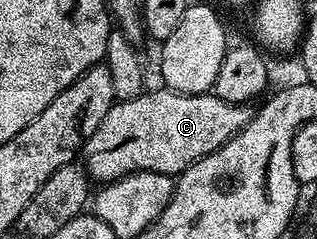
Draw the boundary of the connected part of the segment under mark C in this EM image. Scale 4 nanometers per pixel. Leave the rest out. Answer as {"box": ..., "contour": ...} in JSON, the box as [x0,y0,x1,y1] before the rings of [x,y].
{"box":[81,90,252,184],"contour":[[[144,90],[136,99],[120,99],[87,138],[81,152],[82,166],[96,184],[114,183],[134,171],[152,171],[177,177],[189,165],[221,149],[252,117],[250,106],[230,103],[214,93],[186,95],[180,91]]]}

